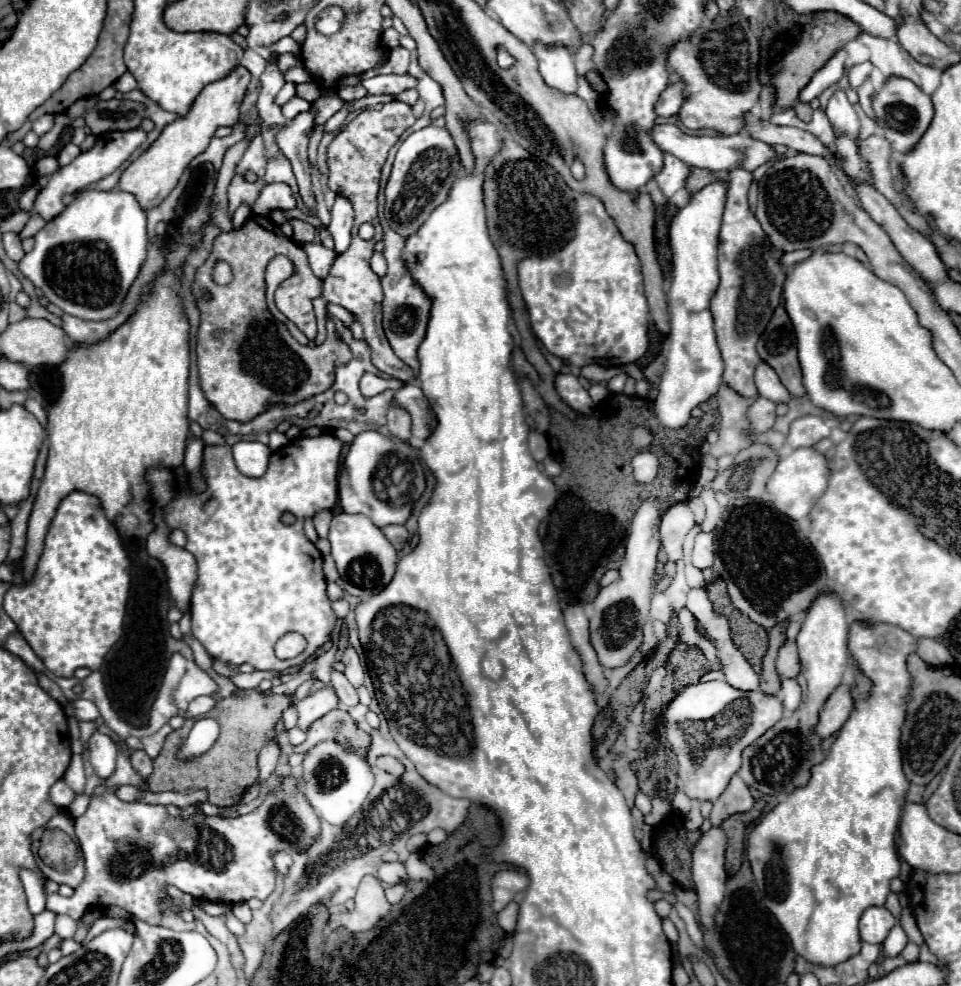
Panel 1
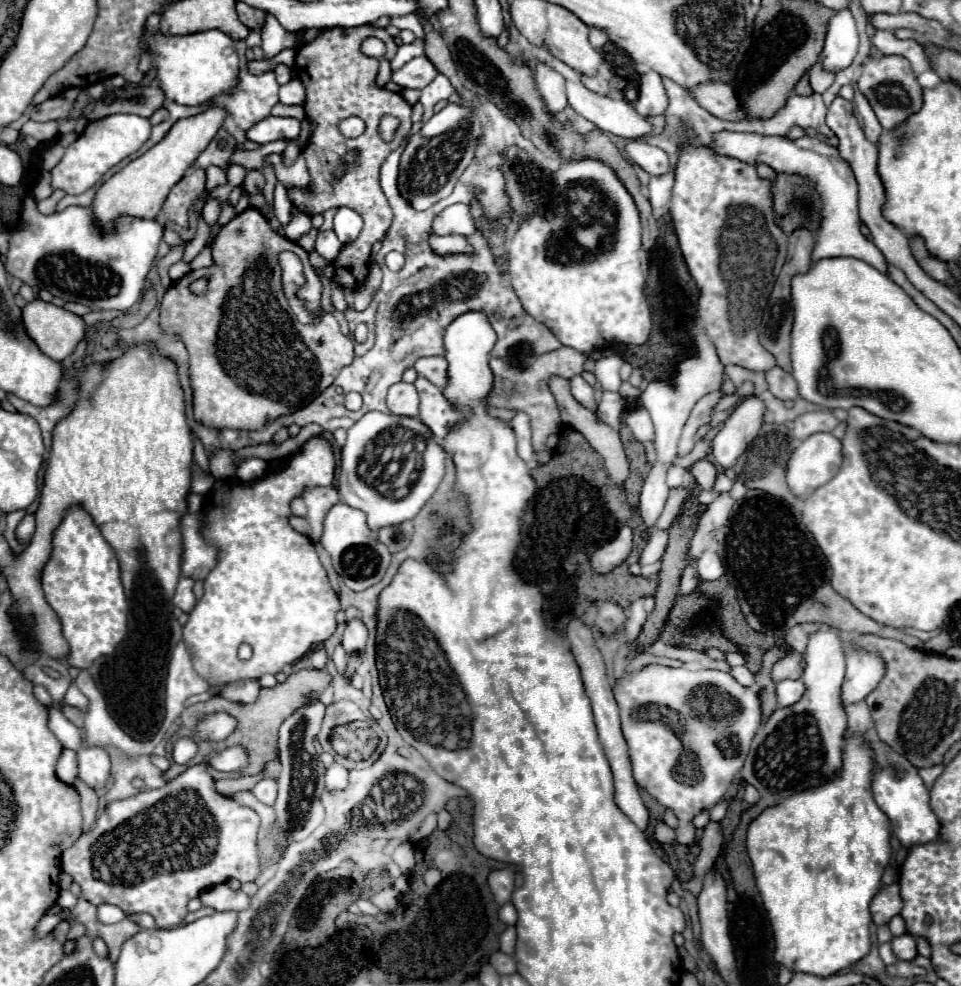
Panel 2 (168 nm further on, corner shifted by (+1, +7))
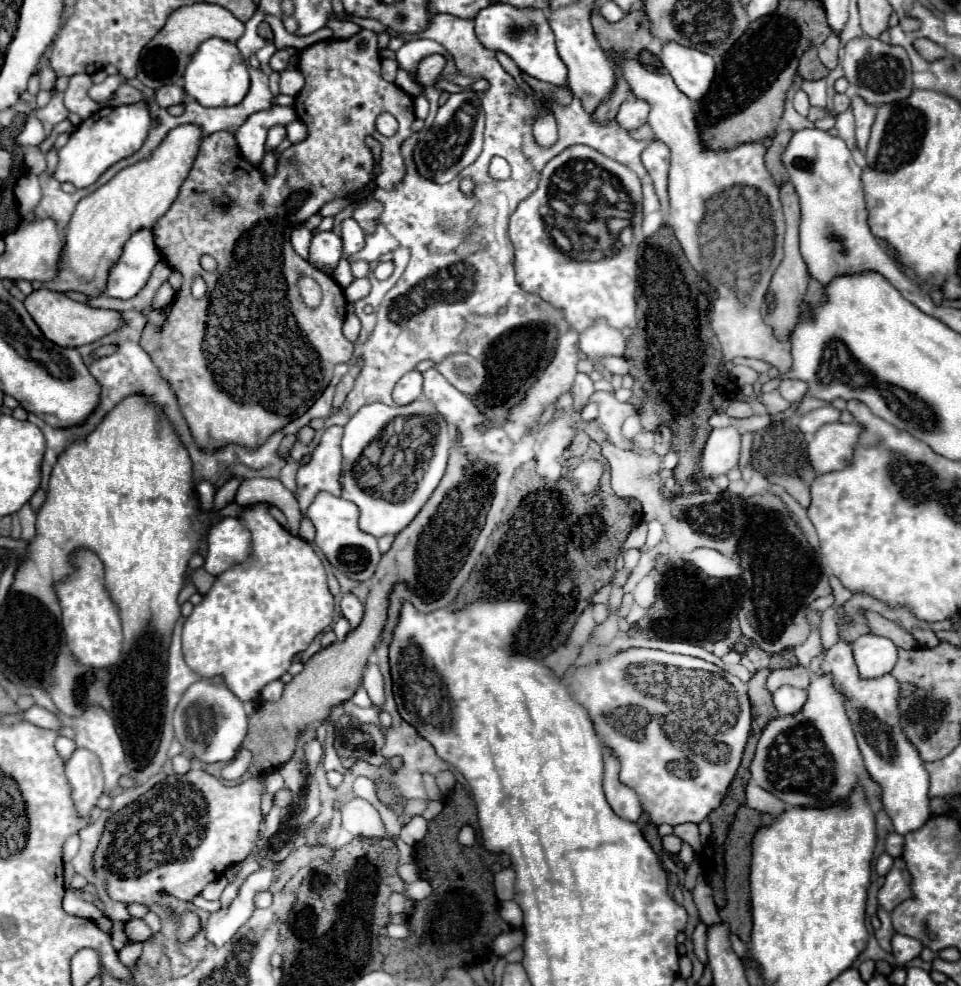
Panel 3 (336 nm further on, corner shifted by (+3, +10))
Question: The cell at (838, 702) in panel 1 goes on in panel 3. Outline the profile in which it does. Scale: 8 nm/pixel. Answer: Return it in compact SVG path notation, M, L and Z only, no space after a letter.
M873 634L859 636L857 640L851 642L851 648L855 664L859 668L859 676L865 680L889 674L897 662L895 644L881 636Z

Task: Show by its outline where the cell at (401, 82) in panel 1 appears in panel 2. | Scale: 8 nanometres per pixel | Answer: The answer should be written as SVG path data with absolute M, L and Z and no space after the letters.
M415 57L409 63L405 63L401 69L393 71L391 81L397 83L399 87L409 87L409 89L423 89L427 87L435 77L437 77L437 69L435 65L425 57Z

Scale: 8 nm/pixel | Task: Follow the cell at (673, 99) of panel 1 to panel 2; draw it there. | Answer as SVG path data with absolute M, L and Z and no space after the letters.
M649 71L645 75L641 75L639 81L639 99L635 101L635 109L637 113L641 113L641 117L655 117L655 115L663 115L667 109L667 93L665 87L661 83L661 75L655 71Z

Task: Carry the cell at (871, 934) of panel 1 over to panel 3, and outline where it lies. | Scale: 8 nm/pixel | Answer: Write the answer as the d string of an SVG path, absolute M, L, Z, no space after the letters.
M897 858L891 872L885 876L885 884L879 888L877 900L879 900L879 906L883 910L893 912L893 908L897 904L901 904L903 900L907 900L909 896L911 896L909 874L907 874L907 868L905 868L903 860Z

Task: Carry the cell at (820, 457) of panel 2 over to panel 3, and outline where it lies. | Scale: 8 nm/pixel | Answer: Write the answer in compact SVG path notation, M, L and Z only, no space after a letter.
M833 422L821 426L815 432L815 438L807 444L807 458L815 474L827 474L843 470L851 460L853 446L859 436L859 424Z

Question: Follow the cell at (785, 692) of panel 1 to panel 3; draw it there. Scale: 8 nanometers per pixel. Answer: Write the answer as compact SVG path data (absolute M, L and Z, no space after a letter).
M781 686L777 692L773 692L773 704L779 714L795 714L795 710L801 710L805 700L807 692L795 686Z

